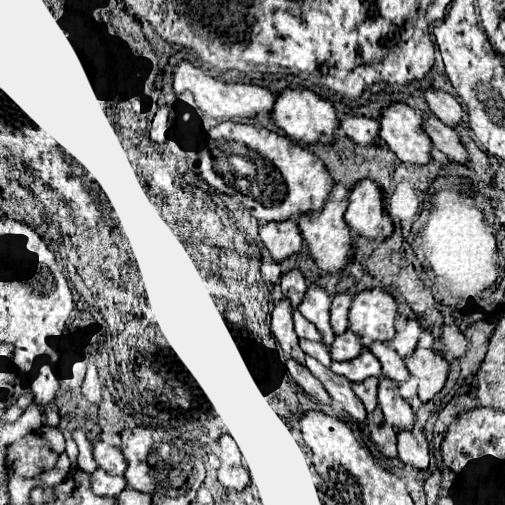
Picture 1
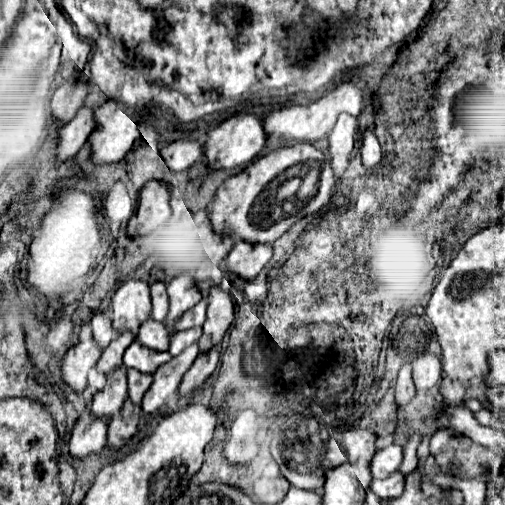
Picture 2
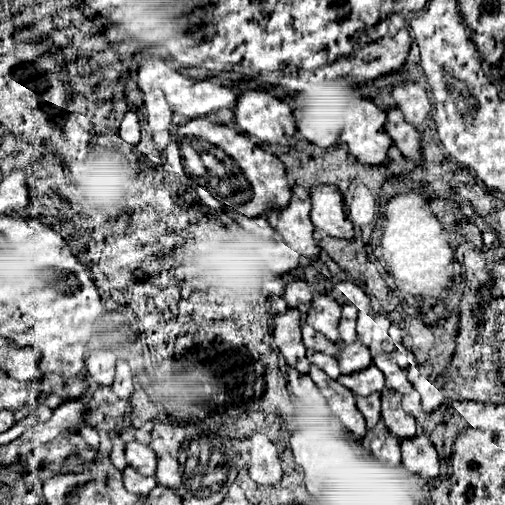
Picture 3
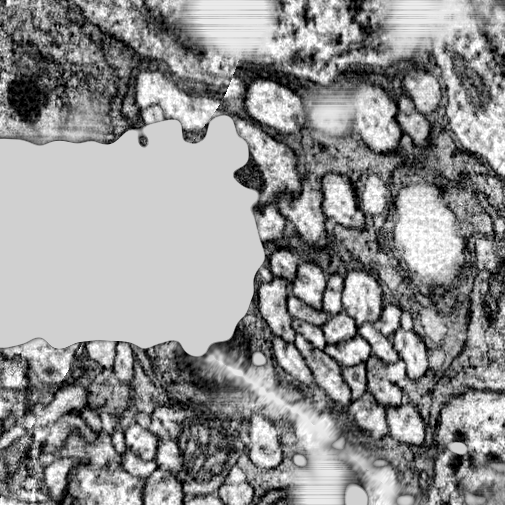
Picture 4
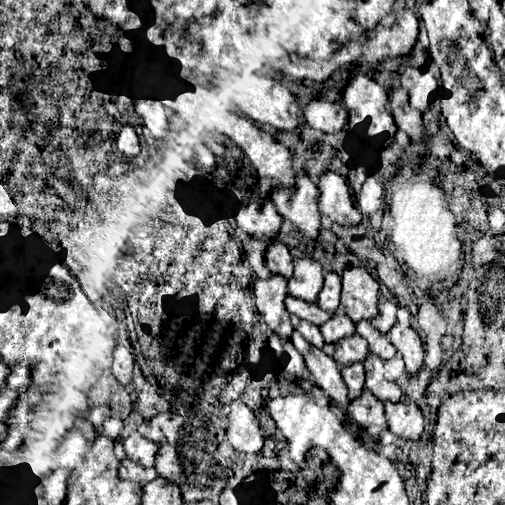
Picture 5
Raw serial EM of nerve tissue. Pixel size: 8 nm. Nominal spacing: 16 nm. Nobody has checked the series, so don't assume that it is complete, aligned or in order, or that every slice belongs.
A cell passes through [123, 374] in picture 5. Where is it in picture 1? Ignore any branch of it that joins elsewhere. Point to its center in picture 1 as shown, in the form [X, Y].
[92, 388]

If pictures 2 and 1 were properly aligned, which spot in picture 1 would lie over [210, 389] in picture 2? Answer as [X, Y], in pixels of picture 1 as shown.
[299, 395]

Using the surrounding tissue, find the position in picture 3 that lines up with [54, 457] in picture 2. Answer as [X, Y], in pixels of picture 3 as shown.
[453, 481]

